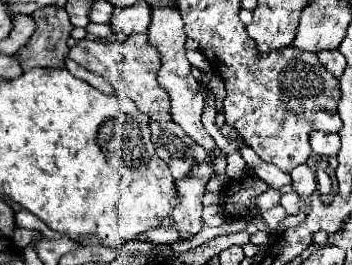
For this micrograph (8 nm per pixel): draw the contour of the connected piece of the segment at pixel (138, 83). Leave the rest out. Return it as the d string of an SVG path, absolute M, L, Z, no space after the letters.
M145 34L129 36L127 40L107 42L107 44L79 40L69 50L69 58L73 58L85 70L89 70L97 76L103 76L117 92L131 98L137 104L137 108L143 114L147 114L151 120L169 122L169 96L165 96L165 92L161 92L161 88L157 84L157 68L159 68L157 50L151 44L147 44Z

